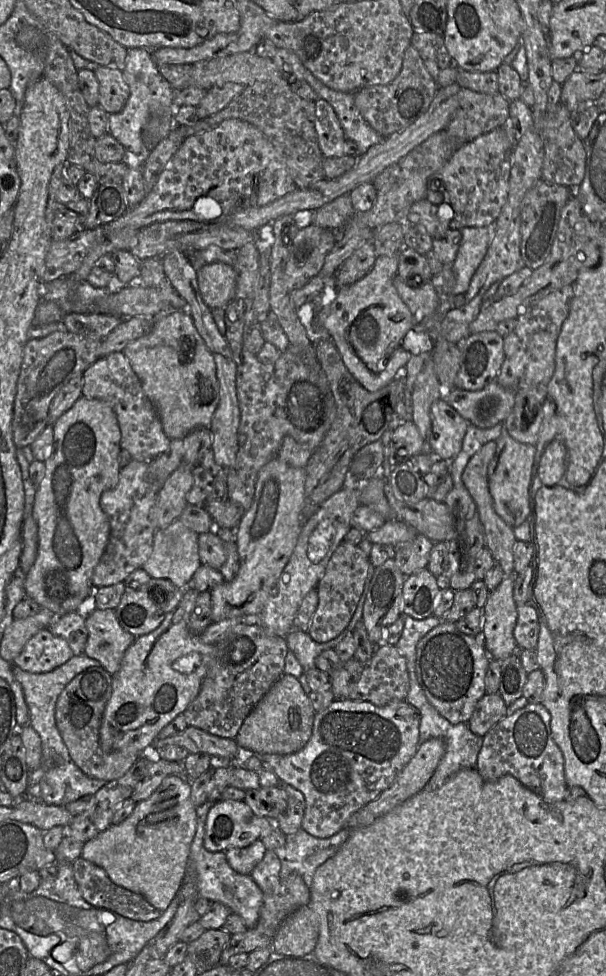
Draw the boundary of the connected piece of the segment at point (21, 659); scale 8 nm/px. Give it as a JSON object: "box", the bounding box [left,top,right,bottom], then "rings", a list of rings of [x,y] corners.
{"box":[12,628,73,673],"rings":[[[46,628],[38,631],[26,642],[12,665],[30,673],[46,673],[61,666],[73,656],[67,641],[53,635]]]}

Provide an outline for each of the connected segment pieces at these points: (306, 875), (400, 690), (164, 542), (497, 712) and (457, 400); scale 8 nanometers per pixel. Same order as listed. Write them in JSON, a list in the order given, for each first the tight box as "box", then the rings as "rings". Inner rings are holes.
[{"box":[275,827,349,889],"rings":[[[346,827],[331,837],[317,838],[300,828],[286,836],[286,843],[275,851],[281,864],[280,878],[297,873],[310,889],[317,868],[338,852],[349,833]]]},{"box":[346,644,408,706],"rings":[[[379,644],[346,699],[384,706],[392,701],[406,700],[408,691],[406,659],[395,645]]]},{"box":[142,519,201,588],"rings":[[[179,519],[166,528],[157,529],[153,536],[151,554],[142,565],[142,569],[151,578],[167,579],[176,588],[186,588],[190,579],[201,565],[197,539],[198,535],[183,525]]]},{"box":[467,693,507,738],"rings":[[[486,693],[477,702],[467,722],[469,729],[475,735],[483,738],[496,723],[507,716],[507,707],[499,693]]]},{"box":[441,380,515,429],"rings":[[[494,380],[479,391],[452,388],[444,391],[441,398],[470,425],[487,429],[504,423],[513,409],[515,393],[503,388]]]}]

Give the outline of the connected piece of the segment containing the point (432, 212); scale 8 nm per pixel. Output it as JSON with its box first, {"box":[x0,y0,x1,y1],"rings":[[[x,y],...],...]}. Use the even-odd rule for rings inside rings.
{"box":[405,199,453,239],"rings":[[[422,199],[411,206],[405,223],[421,225],[433,239],[443,239],[451,229],[452,218],[453,210],[449,205],[436,206]]]}

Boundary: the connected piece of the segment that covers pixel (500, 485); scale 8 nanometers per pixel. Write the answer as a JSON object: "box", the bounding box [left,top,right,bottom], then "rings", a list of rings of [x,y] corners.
{"box":[488,429,536,528],"rings":[[[504,429],[496,441],[497,449],[488,466],[488,487],[495,512],[509,526],[515,528],[526,521],[530,514],[529,489],[536,446],[514,440]]]}

